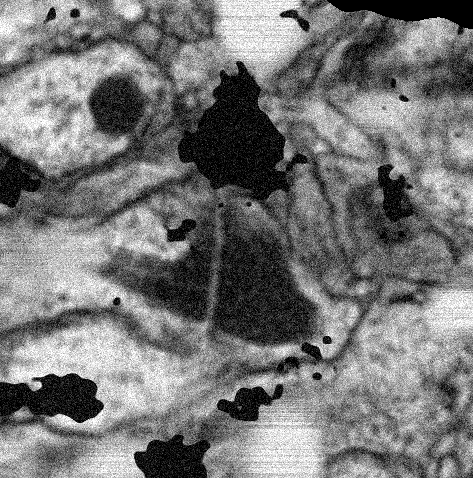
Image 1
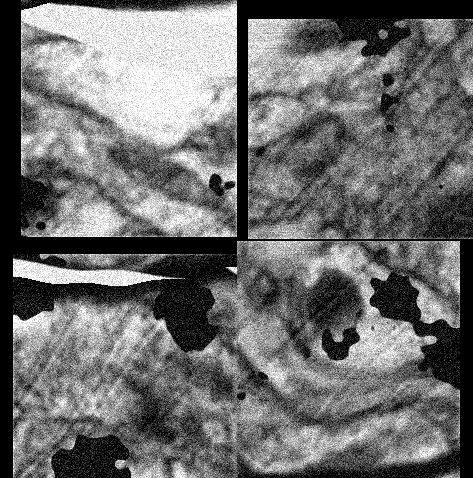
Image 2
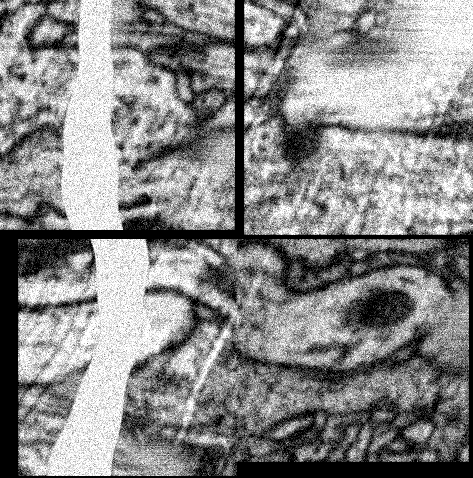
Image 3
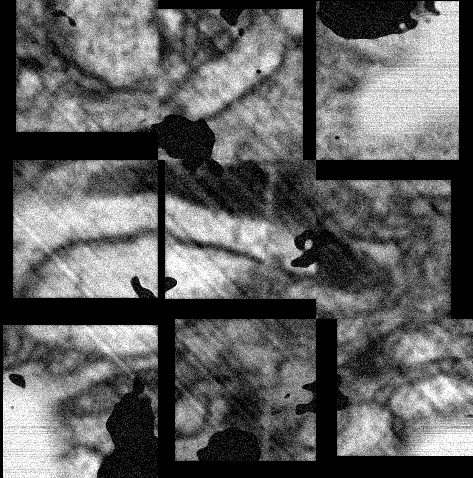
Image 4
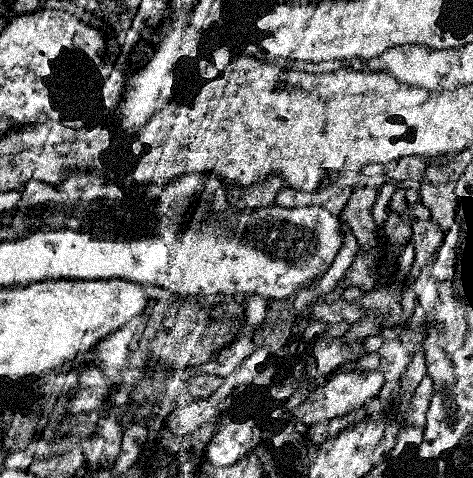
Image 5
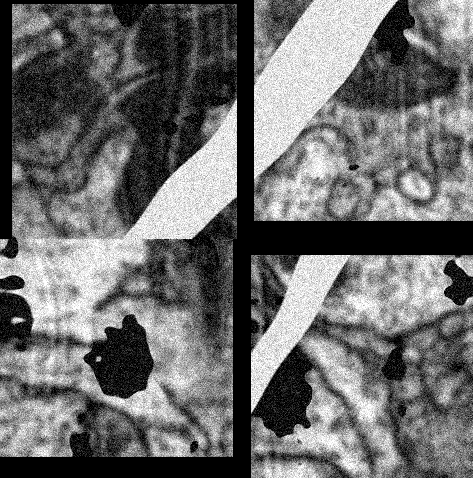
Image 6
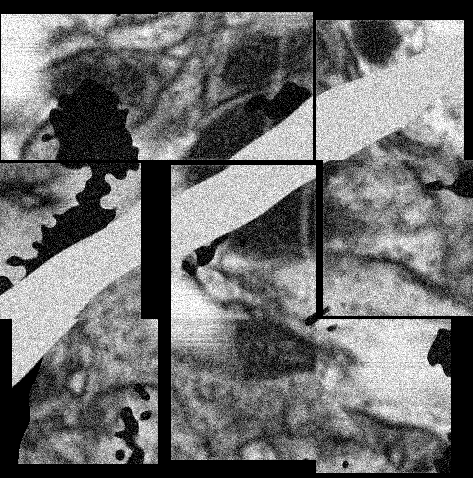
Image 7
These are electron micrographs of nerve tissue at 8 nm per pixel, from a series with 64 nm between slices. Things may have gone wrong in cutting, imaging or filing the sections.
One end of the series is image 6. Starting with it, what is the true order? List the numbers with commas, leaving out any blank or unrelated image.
6, 7, 1, 2, 4, 5, 3

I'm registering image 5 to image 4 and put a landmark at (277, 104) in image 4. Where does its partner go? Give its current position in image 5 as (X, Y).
(208, 106)

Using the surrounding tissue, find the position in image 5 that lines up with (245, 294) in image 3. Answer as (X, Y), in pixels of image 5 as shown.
(183, 231)

